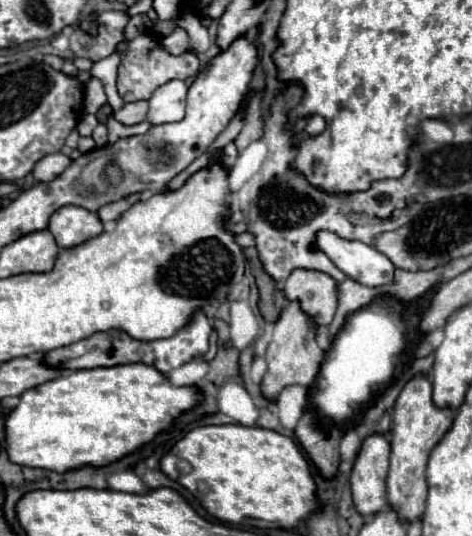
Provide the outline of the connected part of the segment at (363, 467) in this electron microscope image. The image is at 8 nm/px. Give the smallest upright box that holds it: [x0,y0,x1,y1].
[351,434,389,516]

